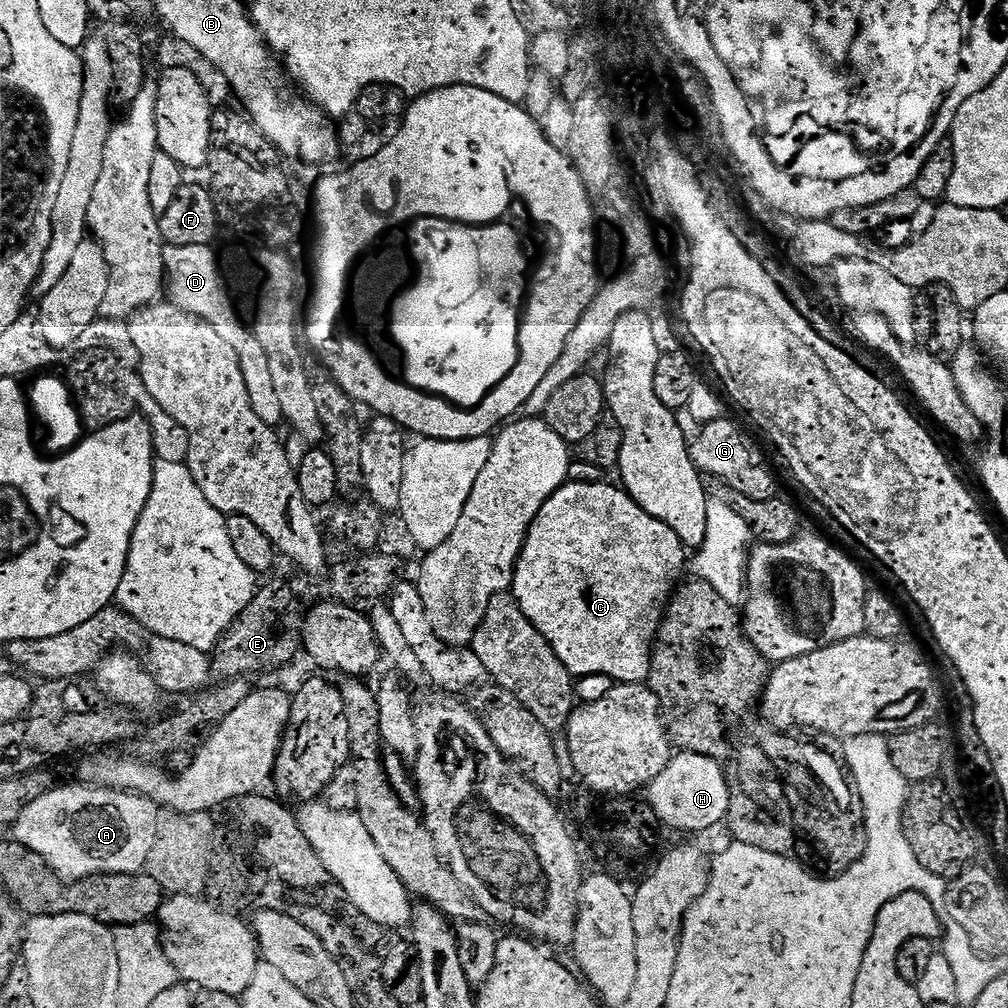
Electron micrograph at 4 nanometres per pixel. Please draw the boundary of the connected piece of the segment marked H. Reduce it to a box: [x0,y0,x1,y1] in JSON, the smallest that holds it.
[646,751,730,832]

